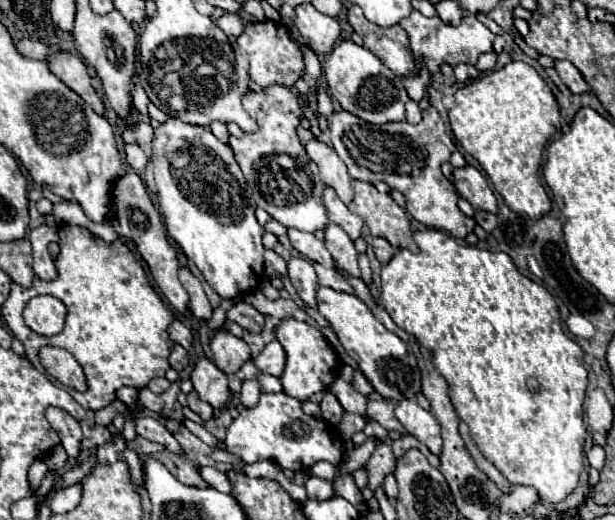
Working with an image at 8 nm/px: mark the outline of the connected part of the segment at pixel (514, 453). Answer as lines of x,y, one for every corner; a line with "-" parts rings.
423,229
413,233
415,243
419,245
419,253
411,251
397,251
387,265
383,265
381,271
381,303
385,311
391,315
391,319
405,329
407,333
413,333
413,337
431,351
433,365
435,369
445,377
449,385
449,399
459,415
469,425
471,439
475,441
477,449
481,455
491,461
509,483
513,485
529,485
535,487
543,503
559,503
565,499
579,483
579,475
583,471
583,443
585,443
585,427
583,427
583,399
585,399
585,389
587,389
587,369
583,367
583,351
581,347
563,333
561,321
559,321
559,307
551,293
541,287
539,283
523,277
517,267
513,265
511,257
507,253
491,253
477,249
473,245
461,245
457,243
451,235
439,231
439,229

